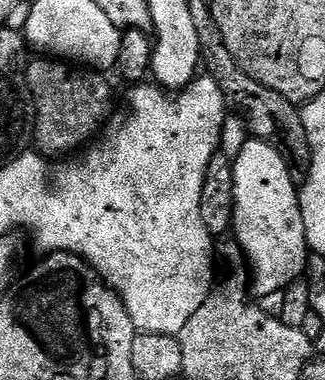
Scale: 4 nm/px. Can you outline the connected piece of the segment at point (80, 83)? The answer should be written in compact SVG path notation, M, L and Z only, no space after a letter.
M36 57L26 67L34 108L34 147L45 157L64 155L90 138L112 109L112 87L99 71L51 57Z

